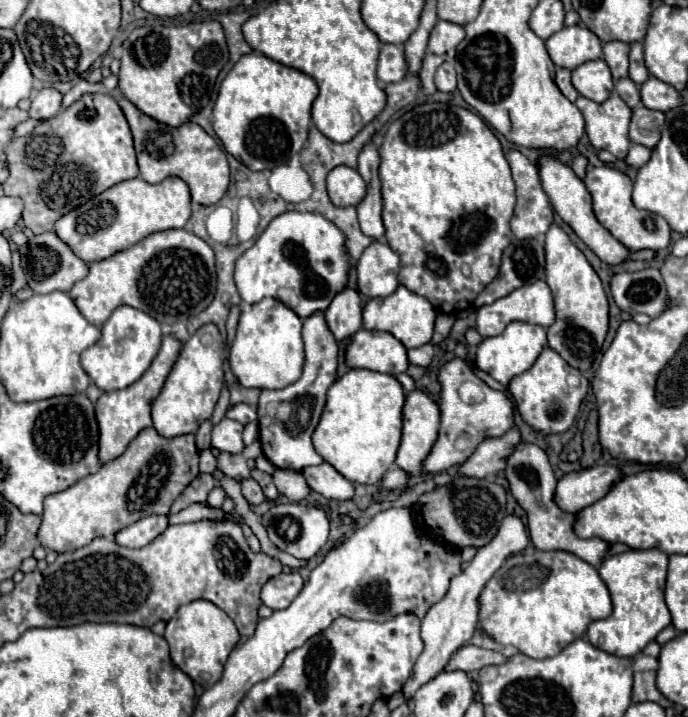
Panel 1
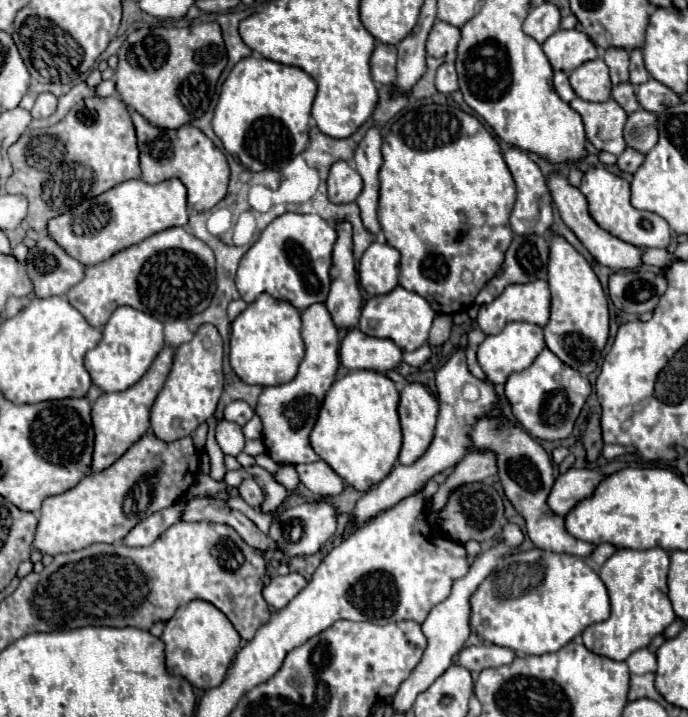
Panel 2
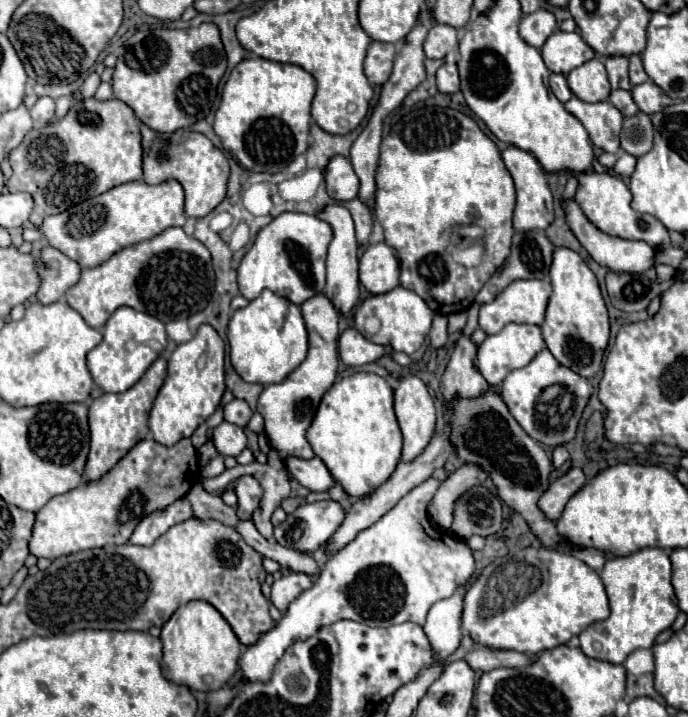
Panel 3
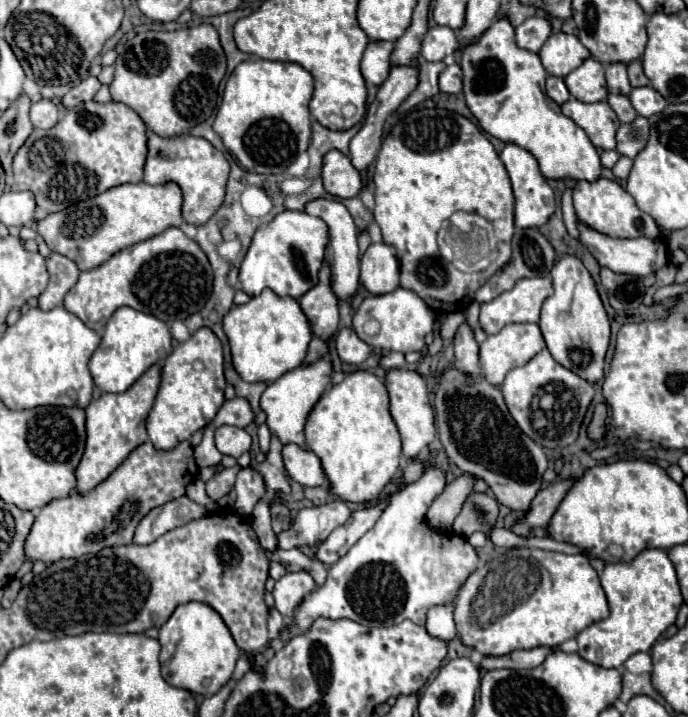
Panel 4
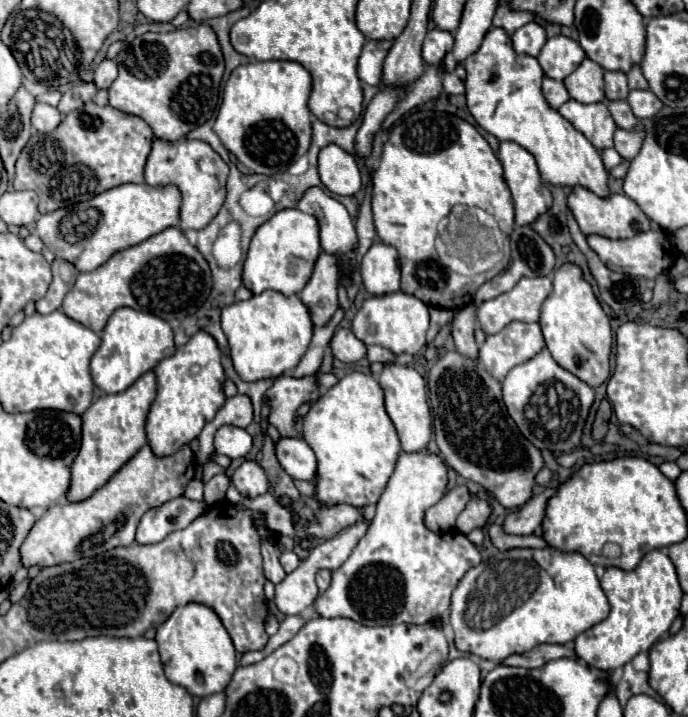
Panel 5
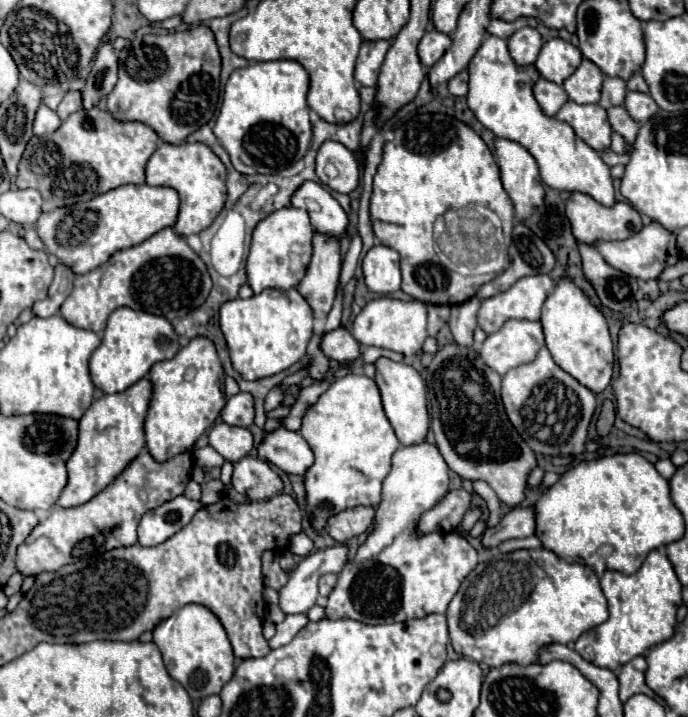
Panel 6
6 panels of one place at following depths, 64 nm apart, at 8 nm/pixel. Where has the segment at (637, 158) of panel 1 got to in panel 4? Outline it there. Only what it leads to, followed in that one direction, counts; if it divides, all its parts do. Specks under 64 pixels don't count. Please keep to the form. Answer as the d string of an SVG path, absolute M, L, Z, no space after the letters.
M622 156L618 162L616 162L616 166L612 168L612 174L616 176L616 178L620 178L620 180L624 180L624 178L628 178L628 174L630 174L630 170L632 170L632 160L628 158L628 156Z

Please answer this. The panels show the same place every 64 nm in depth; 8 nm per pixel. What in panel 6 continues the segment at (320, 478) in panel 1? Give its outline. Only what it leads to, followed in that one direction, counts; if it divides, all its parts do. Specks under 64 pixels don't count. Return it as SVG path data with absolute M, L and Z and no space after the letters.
M276 428L266 434L264 442L258 448L258 456L276 464L286 474L304 476L314 464L314 454L308 442L298 434L286 428Z

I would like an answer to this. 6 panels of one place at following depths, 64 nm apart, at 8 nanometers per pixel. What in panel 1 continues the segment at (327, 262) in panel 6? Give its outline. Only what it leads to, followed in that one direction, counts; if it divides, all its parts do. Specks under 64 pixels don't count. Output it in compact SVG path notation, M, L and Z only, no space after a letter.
M316 312L304 320L304 344L306 344L306 364L300 380L282 390L262 390L258 404L258 424L260 424L260 444L264 456L280 470L300 472L308 466L320 466L324 458L314 450L312 434L320 422L320 414L326 404L326 392L336 380L338 350L332 332L328 332L324 314Z

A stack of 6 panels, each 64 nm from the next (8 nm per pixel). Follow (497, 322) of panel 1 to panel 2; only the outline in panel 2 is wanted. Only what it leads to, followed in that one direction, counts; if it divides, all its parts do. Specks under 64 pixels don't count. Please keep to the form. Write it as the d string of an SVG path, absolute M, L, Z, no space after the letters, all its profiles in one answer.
M544 280L508 286L492 304L480 306L478 326L484 334L498 334L508 322L546 326L550 320L550 290Z

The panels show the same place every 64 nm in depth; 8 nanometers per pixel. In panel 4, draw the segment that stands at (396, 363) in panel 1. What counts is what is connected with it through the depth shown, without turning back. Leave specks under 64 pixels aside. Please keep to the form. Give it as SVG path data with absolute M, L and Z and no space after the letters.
M352 328L338 330L334 342L336 342L336 352L340 360L346 364L354 364L354 366L362 364L374 352L374 348L364 340L360 340Z

